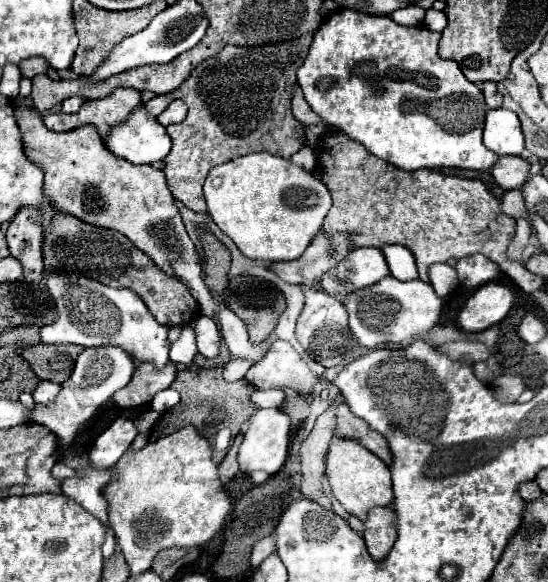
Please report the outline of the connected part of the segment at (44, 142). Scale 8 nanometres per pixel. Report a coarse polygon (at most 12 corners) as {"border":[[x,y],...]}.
{"border":[[16,106],[56,212],[116,230],[186,284],[232,358],[262,360],[206,288],[162,170],[92,124],[52,132]]}

